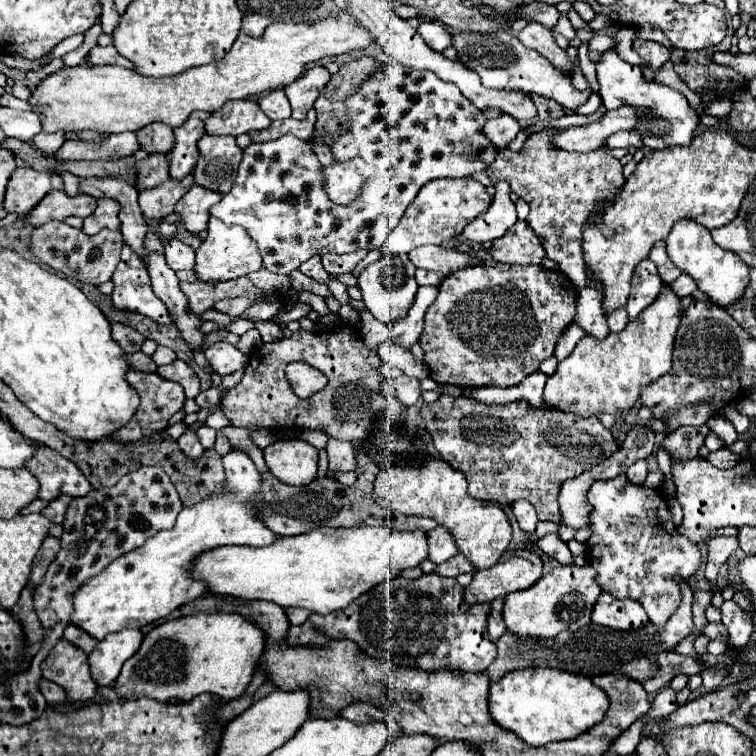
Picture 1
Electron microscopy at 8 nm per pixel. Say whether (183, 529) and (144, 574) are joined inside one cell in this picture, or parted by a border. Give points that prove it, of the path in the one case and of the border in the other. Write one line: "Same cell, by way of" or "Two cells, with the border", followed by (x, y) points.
Same cell, by way of (164, 550)

